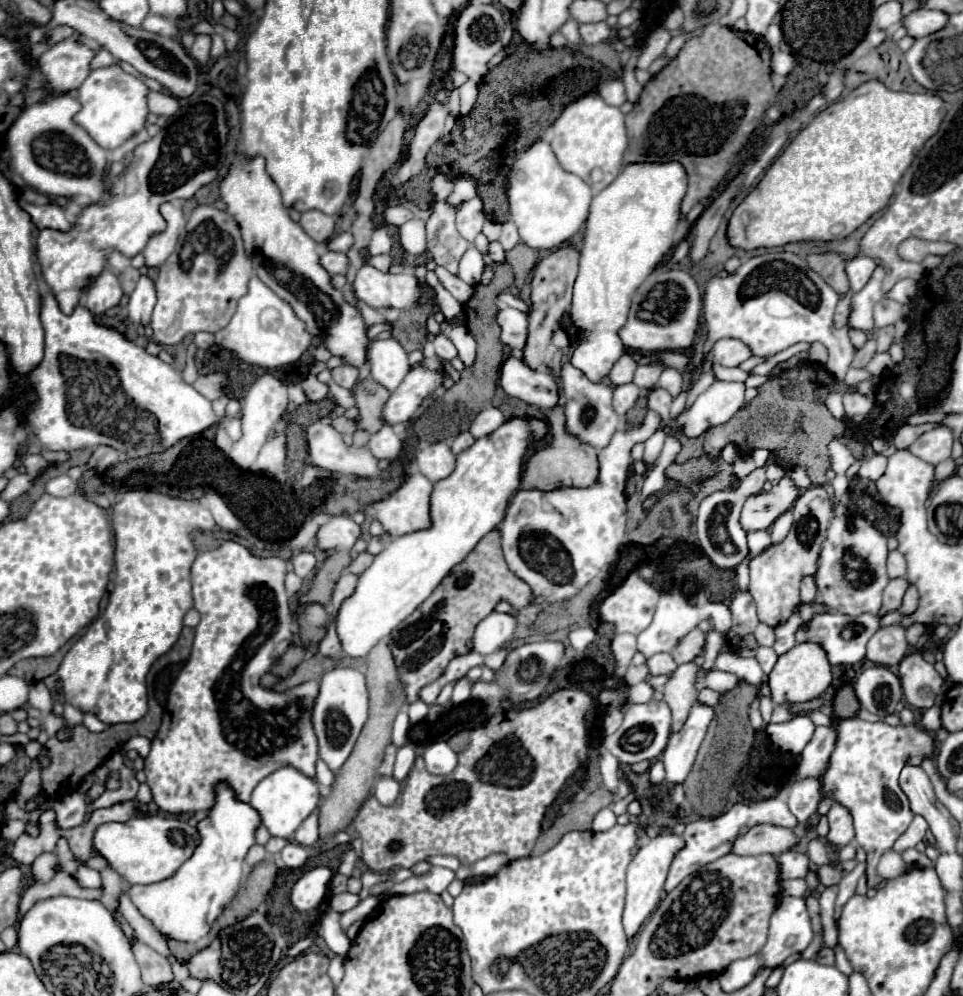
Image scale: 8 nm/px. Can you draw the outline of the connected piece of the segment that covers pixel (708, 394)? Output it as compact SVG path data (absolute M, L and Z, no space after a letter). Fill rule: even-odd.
M715 381L691 403L691 407L683 409L673 419L673 427L679 435L685 435L689 439L701 437L711 427L727 423L741 409L743 391L743 383Z

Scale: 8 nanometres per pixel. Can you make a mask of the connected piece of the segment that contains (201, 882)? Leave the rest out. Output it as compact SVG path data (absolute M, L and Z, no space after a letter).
M219 781L215 785L215 805L207 817L197 823L201 841L195 847L193 857L189 857L169 879L151 885L133 885L129 889L131 901L163 935L185 943L197 943L207 937L211 923L239 891L245 867L243 861L251 845L255 845L255 831L259 825L259 811L237 799L237 793L227 781Z

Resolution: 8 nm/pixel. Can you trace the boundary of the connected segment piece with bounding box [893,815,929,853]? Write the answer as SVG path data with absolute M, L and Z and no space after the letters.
M917 815L917 817L913 819L913 823L909 825L909 829L907 829L899 839L897 839L897 843L893 845L893 851L903 853L905 849L915 847L919 841L923 841L923 839L925 839L927 829L929 829L929 825L925 823L925 819L923 819L921 815Z

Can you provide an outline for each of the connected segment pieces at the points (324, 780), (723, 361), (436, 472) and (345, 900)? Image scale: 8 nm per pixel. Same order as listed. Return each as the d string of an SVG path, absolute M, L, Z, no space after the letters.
M321 759L317 761L317 781L319 781L325 789L329 789L331 783L333 783L333 773L329 771L329 767L327 767Z
M719 339L713 347L713 361L725 367L737 367L753 353L741 339Z
M433 443L417 453L419 471L433 483L449 477L455 469L455 455L445 443Z
M349 891L331 897L331 909L337 911L337 913L349 911L349 909L353 909L357 903L359 903L359 895L357 895L357 893L349 893Z

